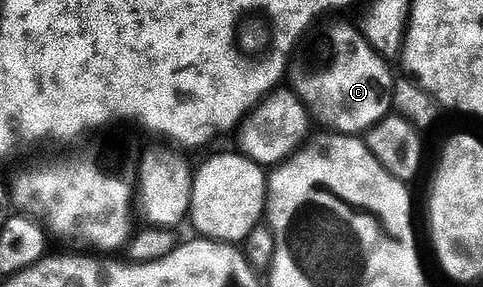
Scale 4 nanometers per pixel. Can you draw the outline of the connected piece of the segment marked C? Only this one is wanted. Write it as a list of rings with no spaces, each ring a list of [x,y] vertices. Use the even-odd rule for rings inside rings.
[[[356,38],[351,48],[330,50],[327,64],[299,64],[294,63],[289,70],[289,88],[301,98],[308,112],[316,121],[319,120],[332,133],[348,138],[359,138],[377,126],[381,118],[392,115],[393,90],[396,77],[391,76],[392,65],[371,49],[366,40]]]

